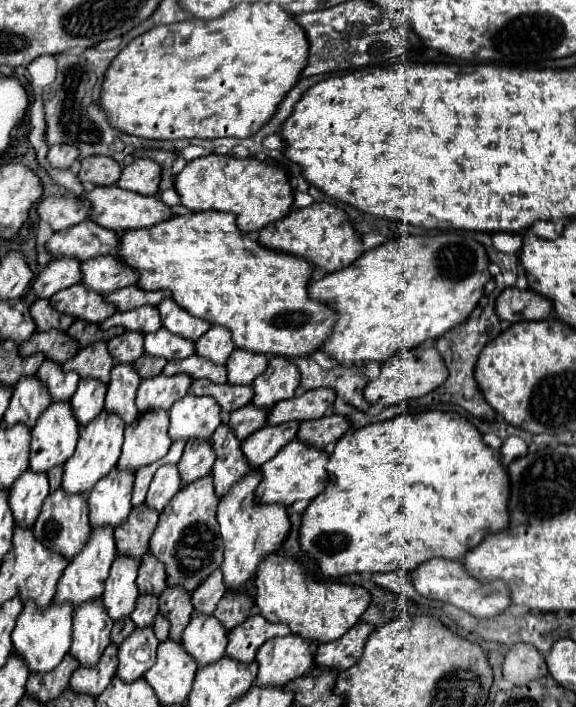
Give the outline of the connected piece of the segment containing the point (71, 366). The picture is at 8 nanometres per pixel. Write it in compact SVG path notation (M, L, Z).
M98 341L82 351L78 351L72 359L64 363L64 371L78 371L80 377L96 377L104 383L110 381L110 369L114 367L114 359L108 353L104 341Z

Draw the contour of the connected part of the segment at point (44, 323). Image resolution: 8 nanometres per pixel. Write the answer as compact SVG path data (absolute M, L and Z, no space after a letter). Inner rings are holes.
M38 299L32 305L32 317L38 325L38 331L48 331L48 329L60 329L60 331L68 331L68 327L76 321L74 315L64 315L60 311L56 311L50 303L50 299Z

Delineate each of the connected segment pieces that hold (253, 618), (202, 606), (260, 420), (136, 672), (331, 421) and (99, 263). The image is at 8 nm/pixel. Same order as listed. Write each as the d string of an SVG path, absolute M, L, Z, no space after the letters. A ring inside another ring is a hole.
M250 615L242 625L234 627L228 633L226 655L240 663L250 663L256 657L256 651L274 637L284 637L290 633L286 623L268 623L262 615Z
M216 569L206 581L202 581L202 585L198 587L198 591L192 593L192 603L196 611L202 611L206 615L214 613L218 601L222 599L222 595L226 593L226 585L222 581L222 571Z
M248 403L246 407L238 409L238 411L232 411L230 415L230 427L234 427L238 439L248 439L254 431L262 429L264 423L266 423L266 417L268 417L268 409L260 409L260 407L254 407L252 403Z
M136 627L118 649L118 677L128 683L142 677L154 665L158 643L152 627Z
M332 413L322 419L316 419L316 421L302 421L298 439L314 445L318 449L326 449L326 447L334 445L348 429L350 429L348 417Z
M112 253L84 261L82 273L82 283L92 291L100 291L102 295L108 295L110 291L116 291L126 285L134 285L140 277L138 271L128 267L124 261L118 259L118 255Z

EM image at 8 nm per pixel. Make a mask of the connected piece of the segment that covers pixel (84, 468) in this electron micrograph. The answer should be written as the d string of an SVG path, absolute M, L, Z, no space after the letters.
M102 411L94 421L90 421L86 427L80 429L80 439L74 455L64 465L64 479L62 489L68 493L84 493L92 491L92 487L110 473L110 469L118 463L120 447L122 447L122 435L124 435L124 423L116 413Z

